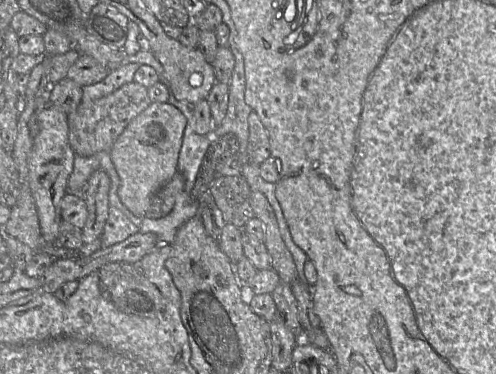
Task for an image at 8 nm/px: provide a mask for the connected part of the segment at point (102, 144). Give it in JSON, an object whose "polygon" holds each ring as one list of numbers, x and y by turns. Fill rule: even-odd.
{"polygon":[[131,82,113,93,93,102,80,103,78,108,68,114,69,144,76,155,89,157,99,152,110,152,113,144,127,125,150,104,148,88]]}

